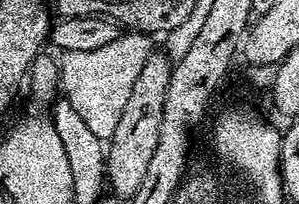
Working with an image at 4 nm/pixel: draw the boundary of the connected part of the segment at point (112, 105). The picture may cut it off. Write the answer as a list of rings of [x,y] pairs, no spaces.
[[[121,33],[116,41],[101,45],[98,49],[60,52],[57,62],[62,94],[99,139],[109,141],[117,129],[138,74],[153,53],[151,43],[152,38],[148,35]]]

